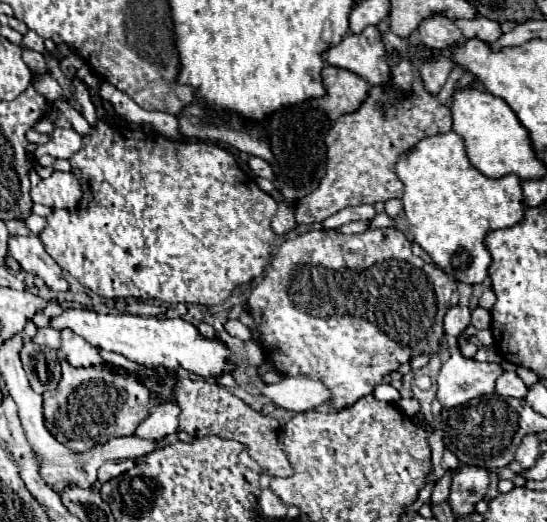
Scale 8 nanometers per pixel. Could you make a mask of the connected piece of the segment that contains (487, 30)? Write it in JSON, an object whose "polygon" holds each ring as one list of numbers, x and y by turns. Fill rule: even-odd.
{"polygon":[[482,16,474,20,456,20,456,26,462,30,464,38,480,38,484,42,496,42,502,36,500,24]]}

